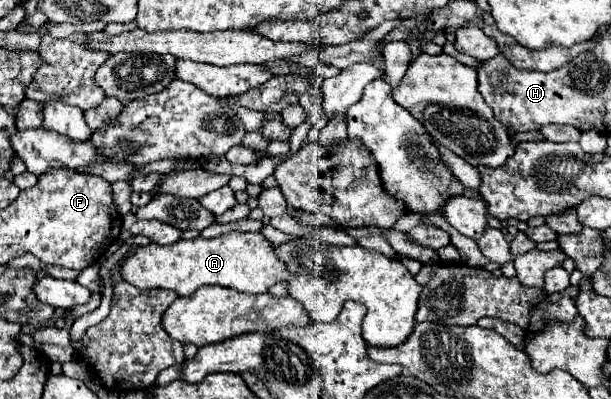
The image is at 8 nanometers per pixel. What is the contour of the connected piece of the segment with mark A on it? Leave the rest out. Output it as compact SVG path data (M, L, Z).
M228 233L214 239L180 239L172 245L148 243L124 259L120 265L120 275L126 283L140 289L170 289L182 297L192 295L202 285L220 285L244 293L266 293L274 283L290 277L290 273L284 269L284 263L272 253L272 243L268 243L260 233Z

